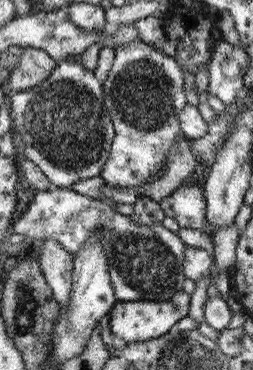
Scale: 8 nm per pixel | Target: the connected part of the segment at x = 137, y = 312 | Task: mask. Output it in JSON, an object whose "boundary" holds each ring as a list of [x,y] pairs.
{"boundary":[[[179,290],[170,300],[162,301],[117,301],[109,311],[109,327],[112,336],[122,338],[125,344],[157,339],[168,331],[175,329],[180,318],[188,316],[191,295]]]}

